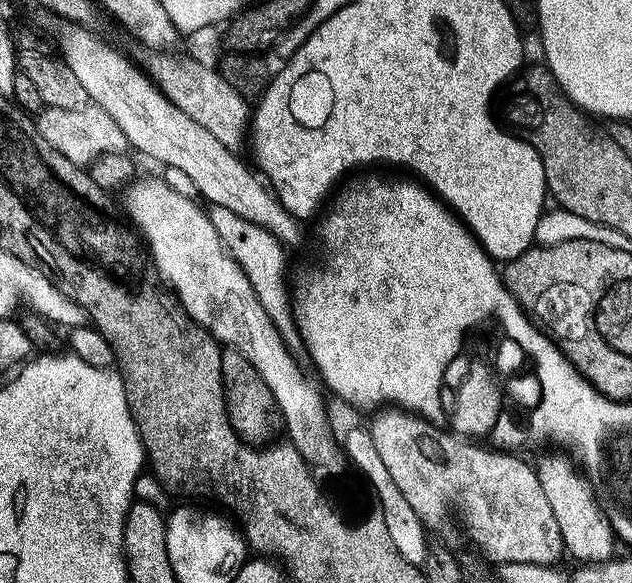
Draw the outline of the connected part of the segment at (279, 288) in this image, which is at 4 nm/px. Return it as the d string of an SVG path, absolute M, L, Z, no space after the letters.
M212 205L208 209L209 219L215 225L215 230L221 242L233 259L243 268L252 287L255 288L256 298L263 306L263 310L276 324L286 345L295 346L300 343L300 335L296 331L293 319L291 294L285 286L285 248L273 234L267 232L261 225L235 214L229 208Z

